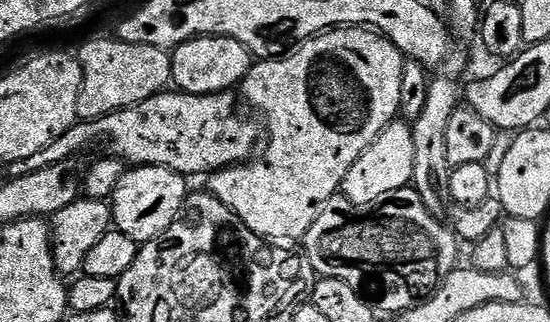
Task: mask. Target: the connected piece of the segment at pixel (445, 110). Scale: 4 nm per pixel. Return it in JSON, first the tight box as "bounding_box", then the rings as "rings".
{"bounding_box":[412,77,461,218],"rings":[[[447,77],[435,78],[430,82],[427,102],[421,115],[412,122],[412,138],[415,150],[415,171],[412,186],[423,199],[424,206],[431,211],[433,217],[442,218],[451,207],[450,175],[452,165],[447,159],[447,124],[451,115],[460,106],[461,87]]]}

